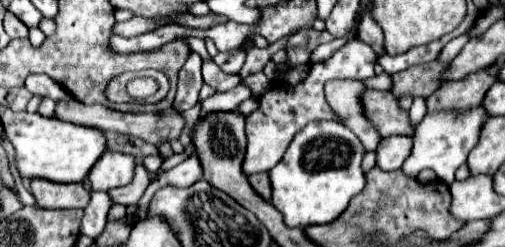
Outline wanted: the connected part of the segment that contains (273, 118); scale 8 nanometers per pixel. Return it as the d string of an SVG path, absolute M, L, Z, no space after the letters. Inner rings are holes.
M358 37L348 41L342 49L338 49L330 59L320 63L310 63L308 75L298 85L288 85L286 81L276 81L262 97L260 107L246 117L246 139L248 139L248 151L244 159L244 173L262 173L270 171L286 153L290 141L294 135L310 121L326 119L326 121L342 121L328 105L324 97L324 85L332 79L370 79L374 77L374 61L376 53L370 45L360 41Z

